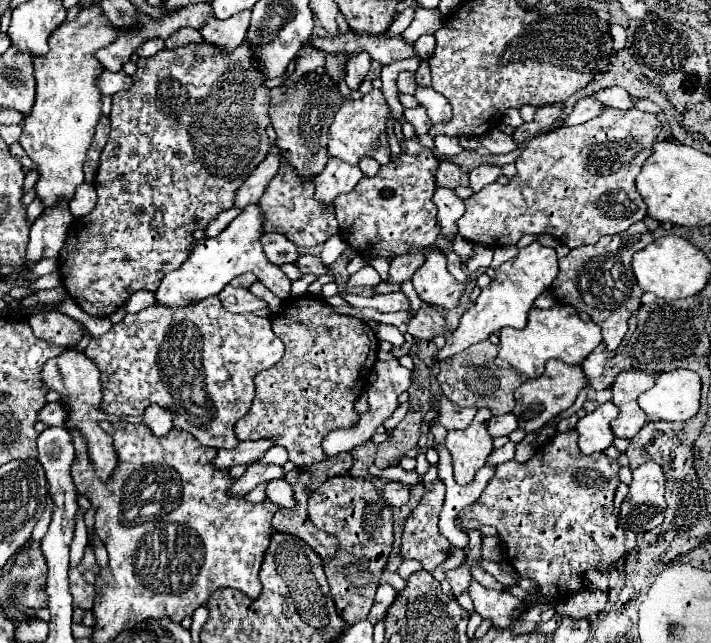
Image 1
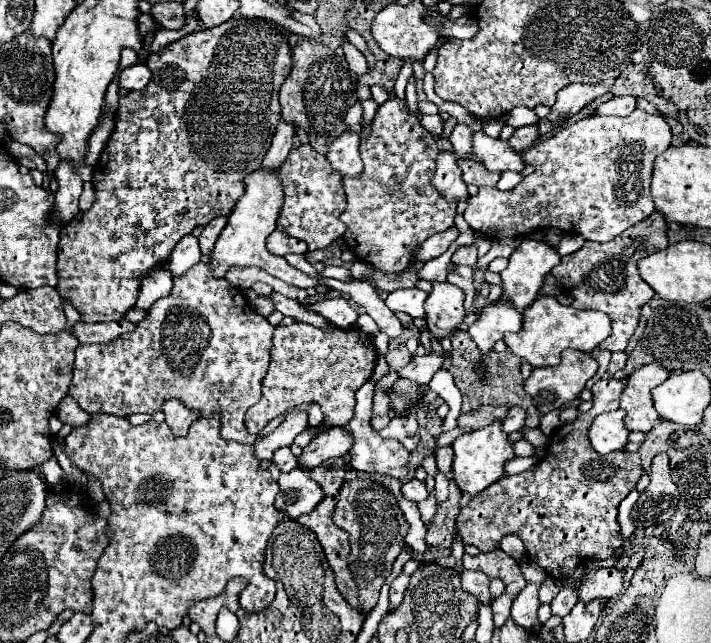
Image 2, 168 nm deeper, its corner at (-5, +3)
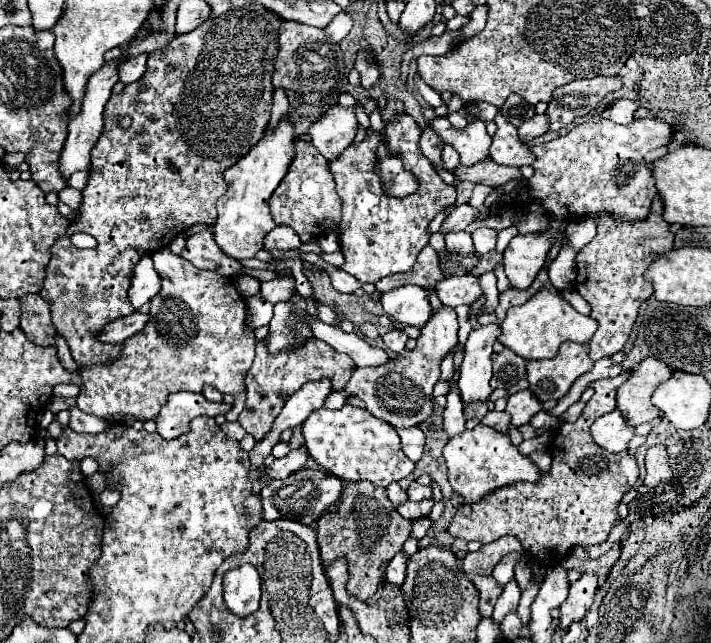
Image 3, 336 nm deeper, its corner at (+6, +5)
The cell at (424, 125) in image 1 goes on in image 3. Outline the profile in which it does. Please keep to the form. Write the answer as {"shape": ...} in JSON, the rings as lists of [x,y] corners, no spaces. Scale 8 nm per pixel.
{"shape":[[[436,117],[430,121],[430,127],[440,135],[440,139],[460,153],[462,165],[472,165],[488,157],[488,147],[492,143],[490,135],[486,133],[484,121],[476,119],[462,131],[454,129],[446,117]]]}

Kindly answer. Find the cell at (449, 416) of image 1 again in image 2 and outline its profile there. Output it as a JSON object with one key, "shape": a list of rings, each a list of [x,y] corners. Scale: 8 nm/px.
{"shape":[[[487,405],[481,407],[469,415],[461,413],[459,417],[459,427],[471,427],[471,429],[483,429],[495,421],[503,421],[503,415],[507,415],[509,405]]]}

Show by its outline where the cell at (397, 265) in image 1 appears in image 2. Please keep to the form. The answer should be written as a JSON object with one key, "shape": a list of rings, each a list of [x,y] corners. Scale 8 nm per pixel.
{"shape":[[[453,225],[451,229],[447,229],[447,231],[443,231],[443,233],[431,235],[431,237],[415,251],[415,259],[429,261],[429,259],[435,259],[435,257],[443,255],[457,237],[459,237],[459,229],[457,229],[455,225]]]}

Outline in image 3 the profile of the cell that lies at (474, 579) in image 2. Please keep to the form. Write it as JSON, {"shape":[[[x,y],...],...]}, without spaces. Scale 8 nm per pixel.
{"shape":[[[480,575],[472,577],[472,583],[480,595],[480,605],[478,605],[480,615],[486,619],[492,617],[492,609],[494,609],[494,603],[496,603],[500,591],[502,591],[502,585],[498,585],[494,577],[480,577]]]}

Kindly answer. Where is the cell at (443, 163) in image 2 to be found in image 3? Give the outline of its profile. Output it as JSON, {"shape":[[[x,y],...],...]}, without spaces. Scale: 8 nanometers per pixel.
{"shape":[[[424,129],[422,131],[422,137],[420,137],[420,151],[422,151],[422,155],[428,159],[428,161],[432,161],[436,167],[440,167],[440,169],[444,169],[444,165],[442,165],[442,141],[438,139],[438,135],[434,133],[434,131],[428,131],[428,129]]]}

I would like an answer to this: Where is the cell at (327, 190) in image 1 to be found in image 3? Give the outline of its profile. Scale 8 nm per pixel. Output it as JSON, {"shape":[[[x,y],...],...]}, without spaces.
{"shape":[[[340,105],[332,107],[328,115],[322,115],[316,123],[310,125],[308,135],[312,145],[328,159],[336,161],[342,151],[354,141],[358,129],[358,121],[354,109],[344,109]]]}

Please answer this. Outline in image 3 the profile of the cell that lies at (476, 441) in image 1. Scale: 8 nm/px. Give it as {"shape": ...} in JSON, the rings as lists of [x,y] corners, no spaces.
{"shape":[[[482,423],[470,431],[466,429],[458,437],[452,437],[444,447],[444,459],[452,489],[460,493],[466,503],[476,503],[476,499],[482,499],[496,487],[512,485],[516,481],[536,481],[540,477],[538,467],[510,443],[506,433],[500,433]]]}

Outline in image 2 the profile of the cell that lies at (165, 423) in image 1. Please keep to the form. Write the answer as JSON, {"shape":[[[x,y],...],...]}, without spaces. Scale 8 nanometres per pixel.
{"shape":[[[169,399],[163,403],[163,413],[165,413],[165,423],[175,435],[187,435],[191,423],[199,417],[197,409],[187,409],[183,403],[177,399]]]}

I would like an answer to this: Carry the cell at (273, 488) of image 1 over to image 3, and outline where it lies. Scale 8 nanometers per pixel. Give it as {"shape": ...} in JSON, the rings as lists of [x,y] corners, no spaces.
{"shape":[[[298,469],[286,479],[274,479],[268,485],[262,487],[262,509],[264,509],[264,519],[274,521],[274,519],[292,519],[300,521],[304,525],[312,525],[324,509],[328,509],[336,499],[340,497],[344,483],[326,473],[318,473],[312,469]]]}

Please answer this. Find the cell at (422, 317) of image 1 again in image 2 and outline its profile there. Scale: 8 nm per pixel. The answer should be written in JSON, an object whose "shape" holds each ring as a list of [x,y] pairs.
{"shape":[[[461,329],[453,333],[451,337],[453,351],[451,352],[451,367],[449,372],[455,379],[457,389],[463,395],[463,413],[471,413],[483,405],[519,405],[527,411],[527,427],[539,427],[541,415],[535,409],[535,403],[531,401],[531,395],[523,391],[523,379],[521,379],[521,359],[513,355],[511,351],[491,351],[489,355],[483,355],[477,345],[471,341],[469,333],[463,333]]]}

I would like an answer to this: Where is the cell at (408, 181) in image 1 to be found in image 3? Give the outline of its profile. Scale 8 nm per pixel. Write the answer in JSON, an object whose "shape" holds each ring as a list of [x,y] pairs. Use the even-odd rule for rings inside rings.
{"shape":[[[398,113],[392,121],[384,123],[384,129],[366,129],[362,143],[352,143],[336,163],[330,163],[330,171],[336,179],[336,191],[342,199],[342,221],[338,225],[340,245],[346,263],[342,269],[354,275],[362,283],[376,283],[382,277],[408,271],[418,251],[428,243],[428,225],[438,211],[456,203],[456,187],[446,185],[432,163],[420,155],[420,127],[408,113]],[[384,145],[388,153],[400,157],[404,169],[414,173],[418,189],[408,197],[392,197],[384,191],[382,177],[376,173],[378,147]]]}

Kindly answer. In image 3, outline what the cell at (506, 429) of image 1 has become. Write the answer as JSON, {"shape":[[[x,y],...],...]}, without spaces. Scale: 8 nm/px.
{"shape":[[[518,391],[508,397],[506,413],[512,417],[512,427],[520,427],[542,409],[540,401],[530,391]]]}

